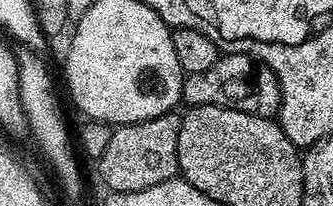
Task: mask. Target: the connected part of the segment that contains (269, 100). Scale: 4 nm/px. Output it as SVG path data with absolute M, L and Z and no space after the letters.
M233 52L220 55L219 60L209 66L209 70L186 73L181 100L184 105L193 108L221 106L229 110L248 112L254 116L274 117L279 111L279 83L273 70L243 52Z

